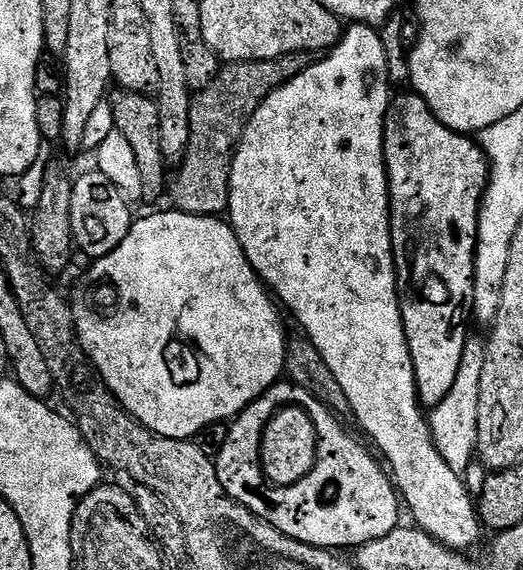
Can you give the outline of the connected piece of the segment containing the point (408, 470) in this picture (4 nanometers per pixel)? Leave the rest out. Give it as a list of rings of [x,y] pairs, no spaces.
[[[351,23],[349,27],[343,31],[341,40],[339,40],[333,48],[329,49],[328,54],[323,55],[319,60],[322,60],[319,62],[319,64],[318,61],[311,63],[310,67],[306,68],[300,74],[296,74],[296,78],[292,78],[287,84],[280,86],[272,94],[268,94],[268,98],[264,98],[264,102],[256,110],[256,114],[252,114],[252,118],[248,122],[248,126],[244,130],[242,139],[239,140],[237,149],[230,161],[230,207],[228,209],[228,223],[238,236],[240,246],[244,250],[244,254],[248,258],[248,262],[250,265],[252,265],[252,267],[254,267],[254,271],[258,273],[259,280],[261,280],[262,283],[266,285],[267,289],[269,289],[269,291],[273,293],[273,295],[277,297],[279,301],[281,301],[281,303],[284,305],[284,308],[284,303],[286,303],[287,309],[285,308],[285,311],[287,313],[290,311],[291,314],[298,319],[299,326],[307,332],[303,333],[305,333],[305,335],[308,337],[310,343],[316,346],[316,350],[324,358],[324,362],[328,366],[328,370],[332,370],[332,374],[336,378],[336,382],[340,382],[340,390],[344,390],[344,398],[348,398],[348,402],[350,403],[349,411],[351,413],[354,412],[355,418],[358,419],[359,426],[362,427],[368,435],[370,435],[371,441],[369,440],[369,443],[373,445],[375,449],[377,449],[377,451],[380,453],[380,456],[380,451],[382,451],[383,457],[381,456],[381,459],[388,465],[389,471],[392,473],[392,479],[396,485],[397,491],[400,493],[401,499],[404,501],[405,507],[406,504],[408,507],[410,507],[410,512],[412,515],[414,515],[413,523],[417,525],[417,527],[421,528],[422,531],[427,532],[428,535],[433,538],[433,540],[438,540],[441,542],[441,544],[446,545],[447,548],[452,548],[455,550],[467,550],[466,548],[472,547],[473,544],[481,538],[482,532],[484,533],[484,528],[479,521],[478,510],[475,501],[472,499],[472,492],[470,496],[469,490],[466,489],[465,482],[462,481],[465,479],[463,479],[459,473],[454,472],[452,470],[452,466],[448,466],[448,462],[444,462],[444,458],[440,454],[440,450],[436,450],[436,446],[434,445],[434,436],[430,432],[430,426],[427,417],[424,415],[424,409],[418,399],[418,387],[414,381],[414,367],[412,366],[412,358],[410,357],[410,348],[406,345],[406,331],[402,325],[400,272],[396,267],[394,247],[392,246],[392,238],[390,237],[390,182],[386,179],[386,151],[384,151],[382,148],[384,146],[384,142],[386,141],[386,112],[390,109],[392,85],[390,82],[390,75],[388,74],[388,62],[386,61],[384,42],[382,41],[379,29],[369,24]]]

